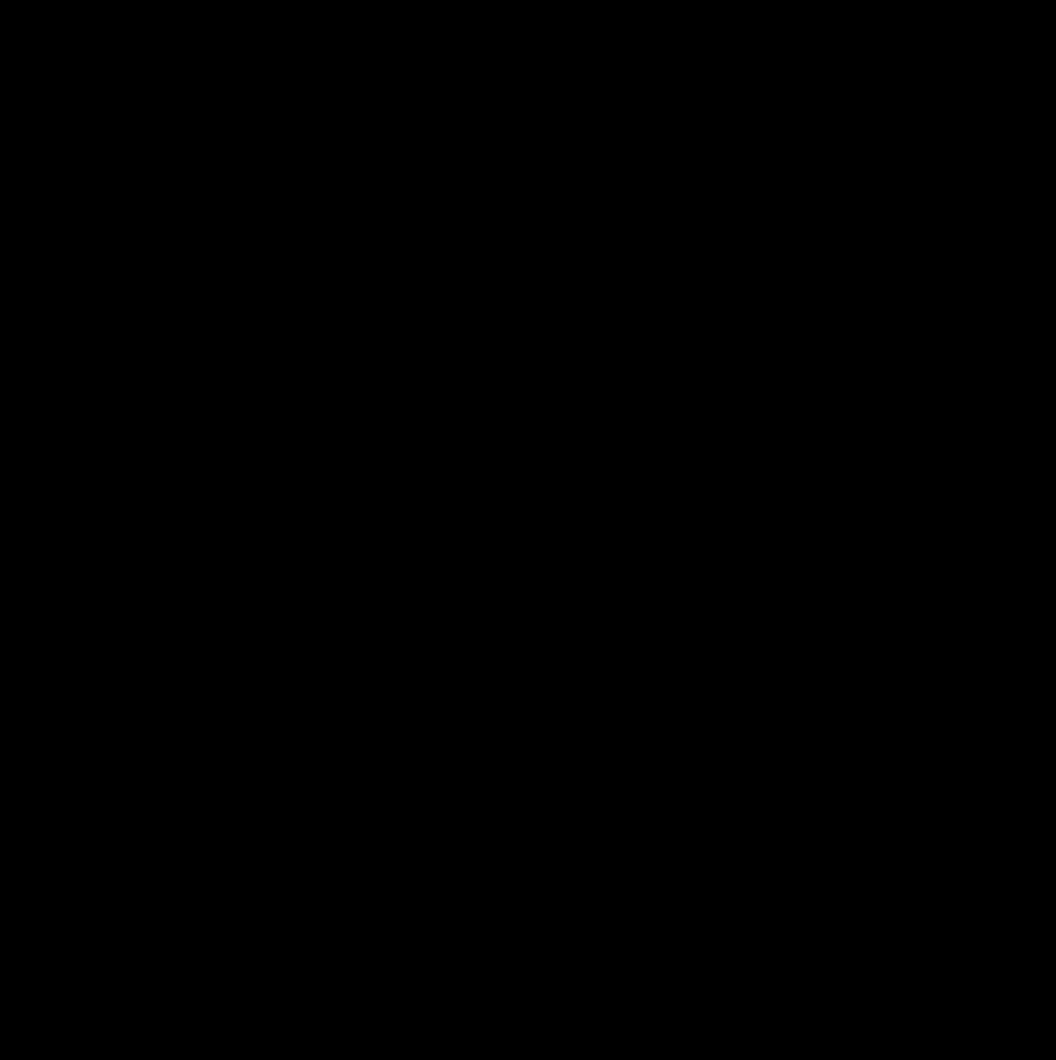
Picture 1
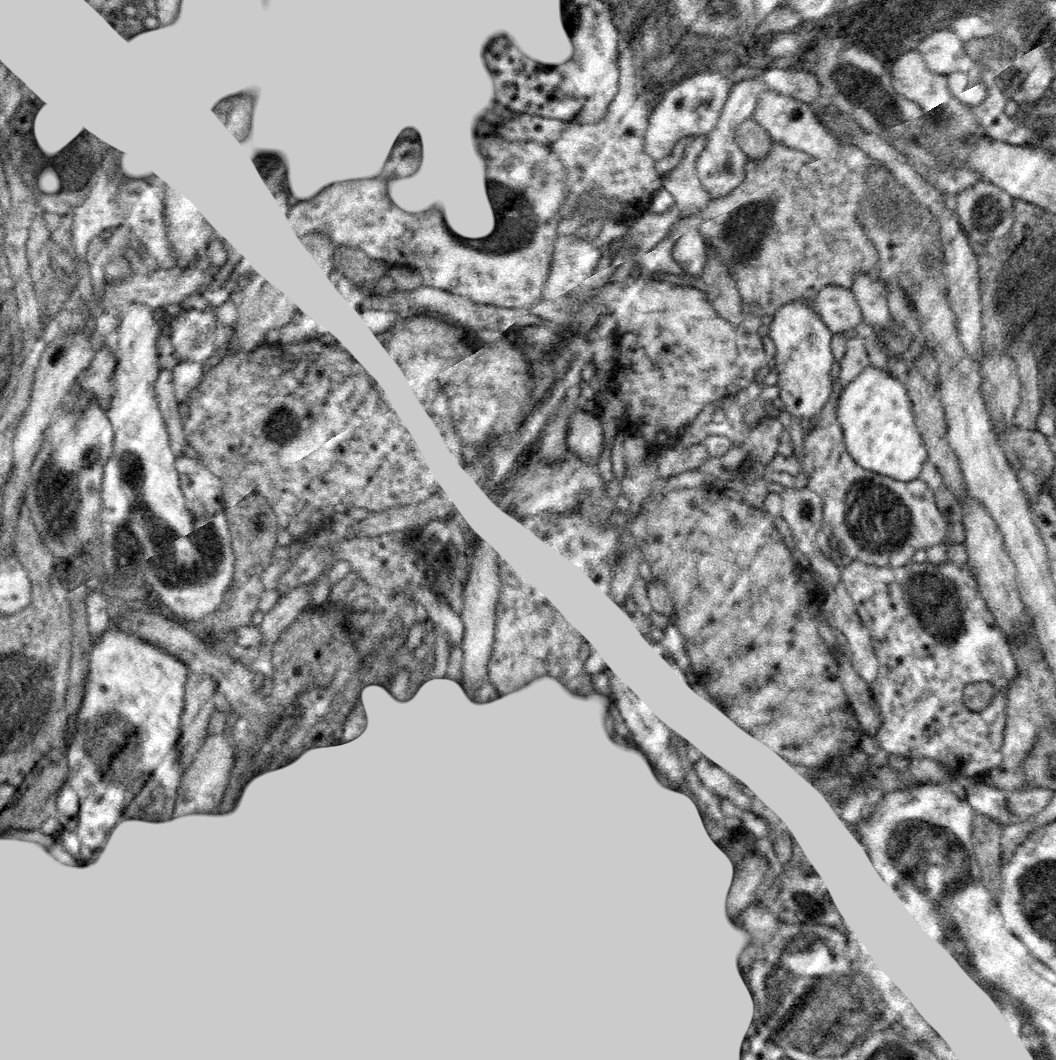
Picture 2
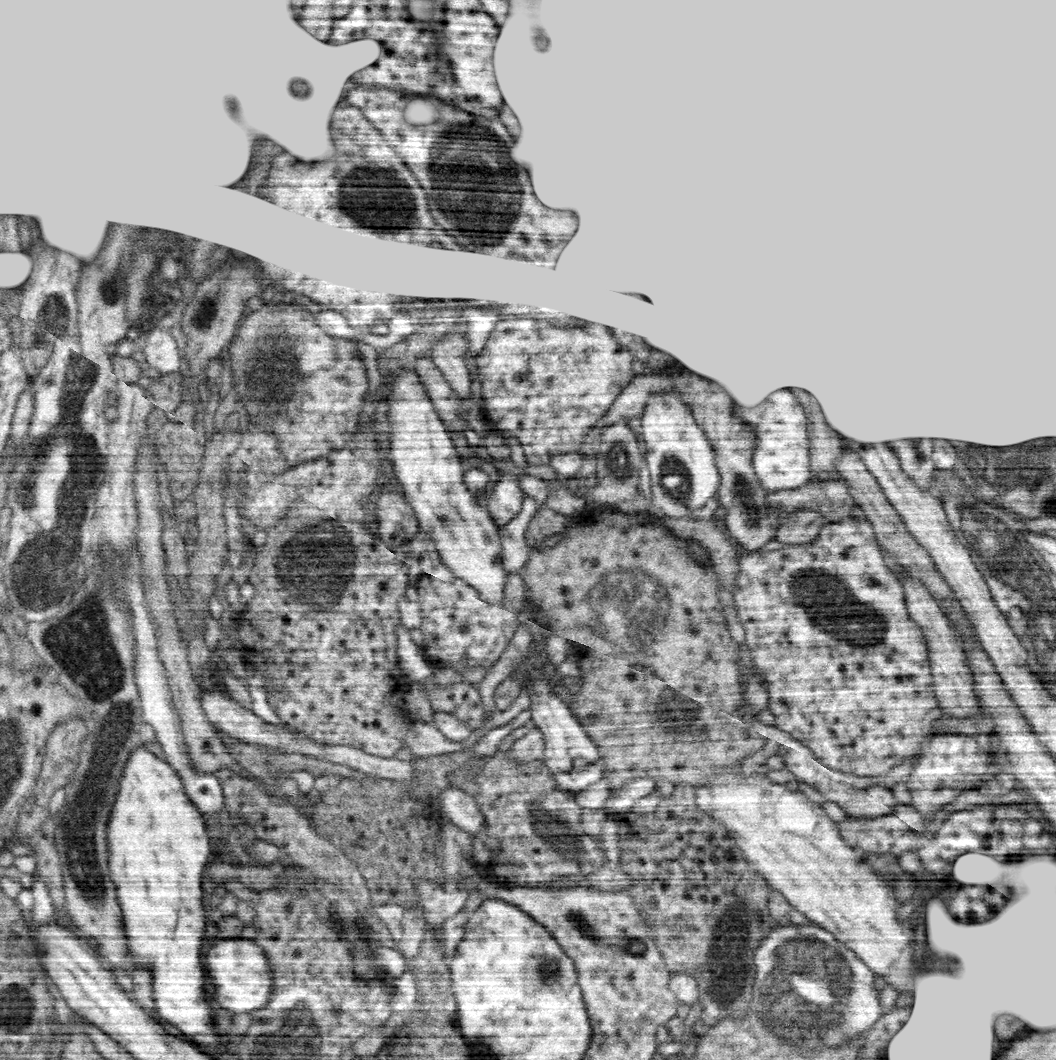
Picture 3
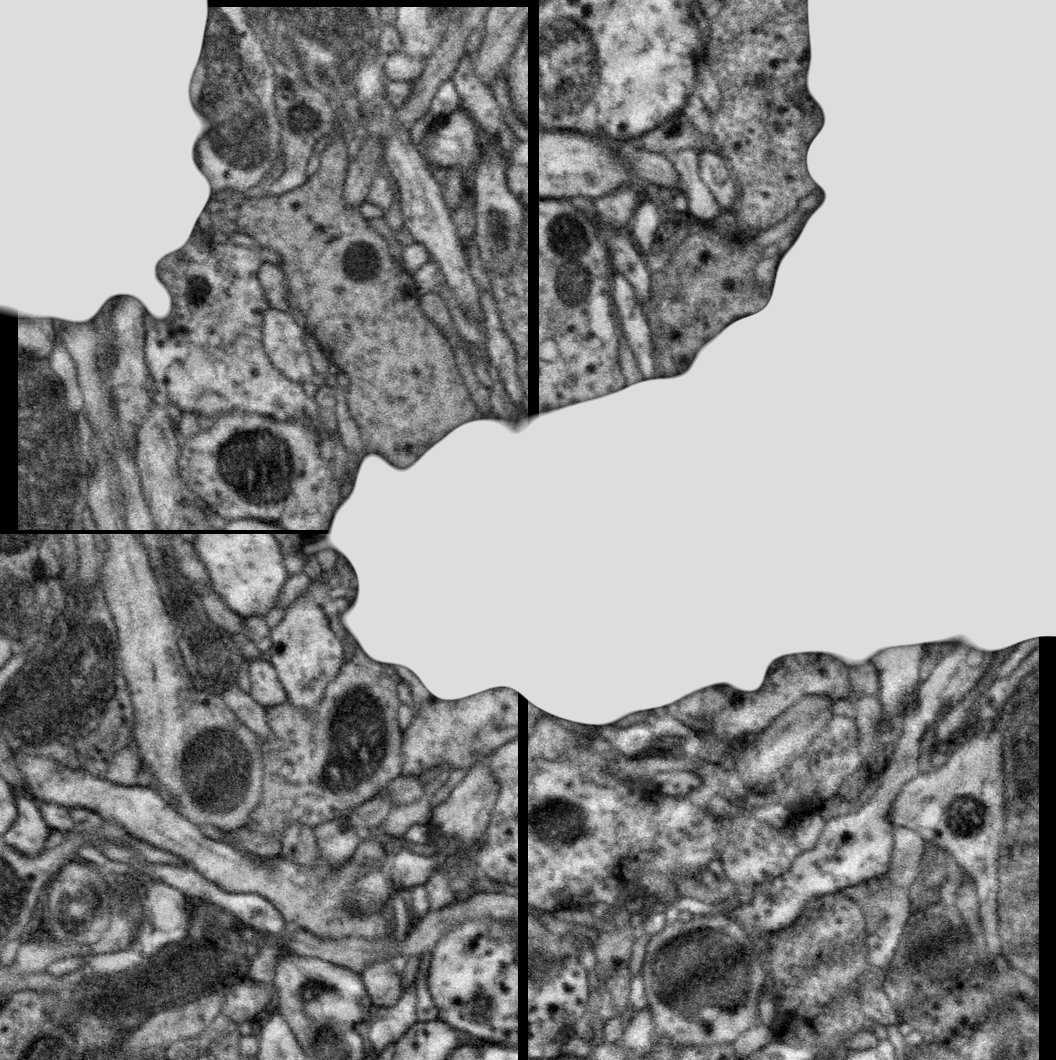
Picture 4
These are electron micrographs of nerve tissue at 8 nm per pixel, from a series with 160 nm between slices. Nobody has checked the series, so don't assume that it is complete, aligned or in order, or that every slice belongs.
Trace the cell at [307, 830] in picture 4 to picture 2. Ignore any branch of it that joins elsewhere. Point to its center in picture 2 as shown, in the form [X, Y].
[756, 143]

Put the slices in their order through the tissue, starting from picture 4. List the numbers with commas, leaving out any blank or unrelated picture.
4, 2, 3

